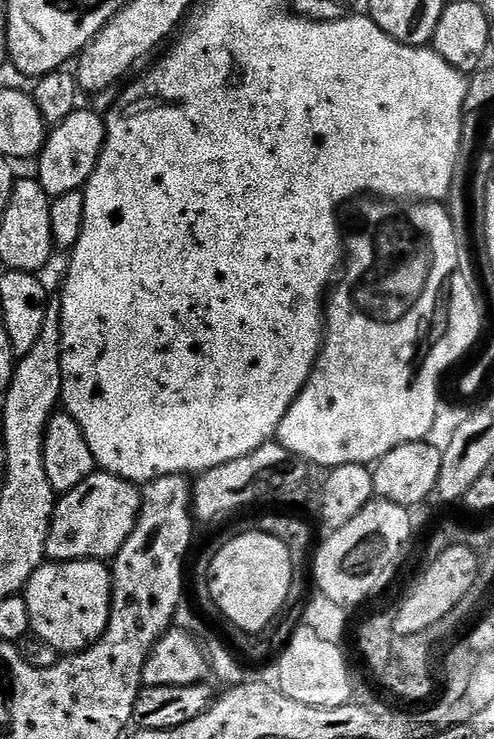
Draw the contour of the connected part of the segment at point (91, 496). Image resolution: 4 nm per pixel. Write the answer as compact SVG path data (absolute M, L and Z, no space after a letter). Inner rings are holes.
M93 472L90 478L86 478L86 482L57 499L46 542L47 559L52 562L111 561L118 550L122 550L126 538L130 538L138 522L141 499L141 489L130 481L109 472Z

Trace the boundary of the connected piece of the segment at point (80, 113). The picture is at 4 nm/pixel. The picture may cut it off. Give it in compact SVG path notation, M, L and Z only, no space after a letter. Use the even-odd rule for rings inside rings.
M83 108L70 113L49 131L48 143L38 157L38 179L49 198L81 191L98 166L98 158L108 137L108 126L103 115Z

